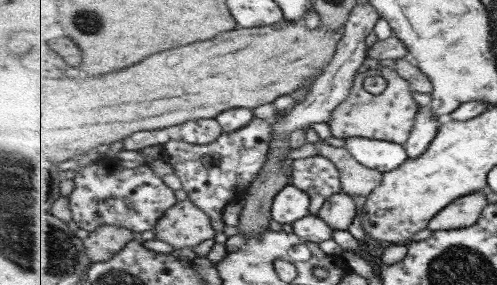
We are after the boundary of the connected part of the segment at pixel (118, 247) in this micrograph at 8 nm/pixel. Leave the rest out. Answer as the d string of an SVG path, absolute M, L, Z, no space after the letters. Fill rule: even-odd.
M105 224L85 238L86 251L93 263L102 263L114 259L126 245L138 238L138 234L129 228Z

